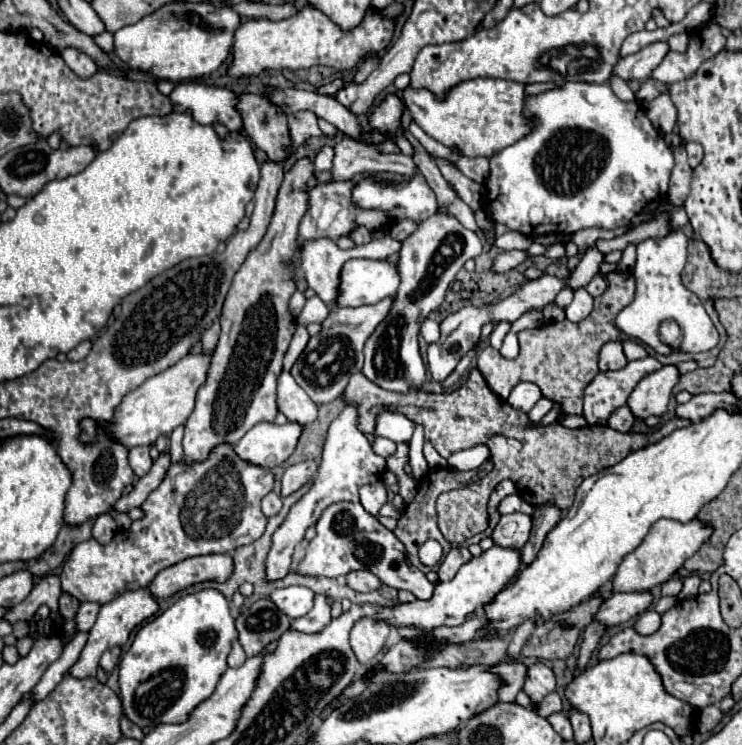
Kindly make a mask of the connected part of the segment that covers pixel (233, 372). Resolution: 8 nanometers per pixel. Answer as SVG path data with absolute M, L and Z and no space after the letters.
M300 159L284 175L268 231L256 249L248 253L232 279L222 307L222 331L210 359L206 383L198 389L194 411L184 425L182 461L186 465L206 461L210 451L222 443L238 443L254 425L262 421L272 423L278 413L276 379L296 329L296 319L288 309L288 301L296 291L298 223L306 213L306 193L316 185L312 173L312 161Z

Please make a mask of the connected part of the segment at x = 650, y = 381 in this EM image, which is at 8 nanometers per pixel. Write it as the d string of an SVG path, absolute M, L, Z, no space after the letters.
M674 365L662 367L658 373L644 377L636 389L630 393L626 405L636 419L646 419L650 415L666 413L668 399L672 395L672 387L678 383L678 371Z

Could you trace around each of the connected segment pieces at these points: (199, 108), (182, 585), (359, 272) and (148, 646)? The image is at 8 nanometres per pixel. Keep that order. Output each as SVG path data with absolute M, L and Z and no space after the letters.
M178 83L170 93L174 111L192 111L192 119L200 125L222 123L228 131L242 133L242 115L236 109L238 95L226 87L208 87L202 83Z
M204 555L190 557L176 565L162 569L146 587L156 599L168 599L174 593L208 579L226 581L232 575L230 555Z
M350 259L340 271L338 307L374 305L394 295L398 289L398 271L388 261Z
M202 589L180 597L174 605L148 621L136 633L130 649L120 659L120 697L124 713L140 729L154 729L154 725L166 721L182 721L190 709L202 703L214 691L220 675L228 669L226 657L236 641L238 631L226 597L216 589Z

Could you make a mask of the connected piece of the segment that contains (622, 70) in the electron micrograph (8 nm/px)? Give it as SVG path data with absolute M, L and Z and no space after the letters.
M658 41L654 45L648 45L644 47L642 51L634 53L634 55L626 55L622 57L614 69L612 69L612 75L624 79L624 81L630 81L630 79L636 79L636 81L646 81L652 71L658 67L658 63L662 61L662 57L668 53L668 43L664 41Z

